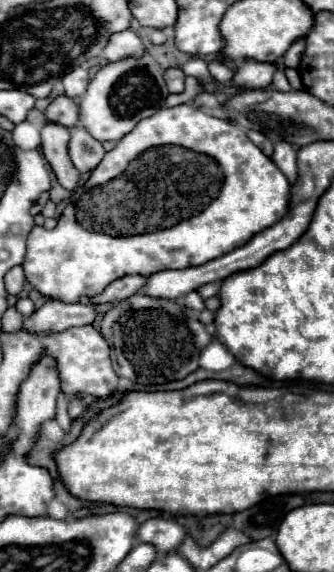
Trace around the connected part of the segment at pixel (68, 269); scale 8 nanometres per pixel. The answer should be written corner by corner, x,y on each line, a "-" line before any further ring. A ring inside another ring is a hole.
187,103
177,105
177,107
161,107
155,115
137,123
137,127
129,135
119,139
117,145
109,153
105,153
103,161
97,165
97,169
93,169
87,183
73,191
73,199
65,207
65,211
59,217
59,223
53,231
33,227
33,231
27,237
27,255
23,261
25,277
41,295
51,297
51,299
61,299
67,303
75,303
75,301
79,301
81,295
93,297
93,295
101,293
109,283
113,283
115,279
121,279
125,275
149,277
149,275
165,271
165,269
187,269
191,265
203,265
211,259
217,259
217,257
233,251
235,247
245,245
255,233
261,233
263,229
267,229
273,223
277,223
279,219
283,219
287,213
287,203
289,203
289,181
279,171
279,167
247,137
247,133
241,131
241,127
231,125
229,121
211,117
211,115
203,113
201,109
187,105
-
121,155
127,155
125,159
129,159
129,165
123,173
119,173
119,163
125,163
125,159
121,159

